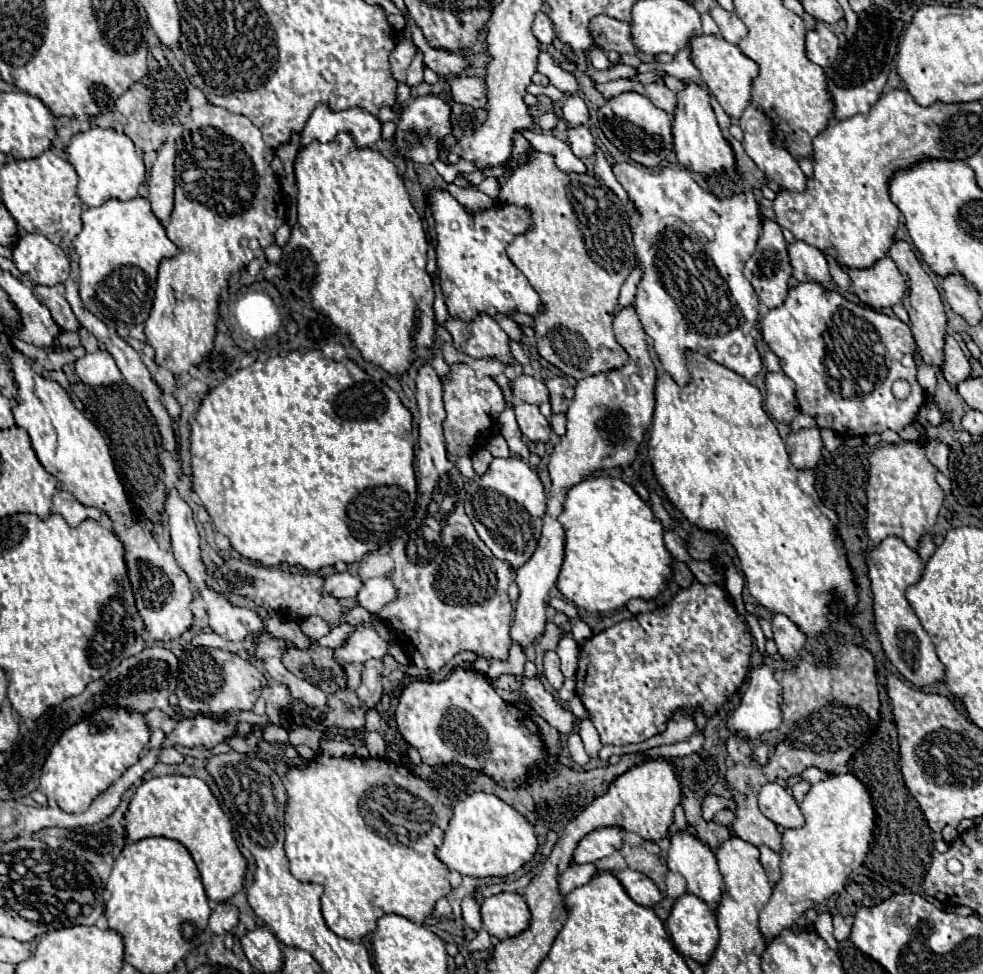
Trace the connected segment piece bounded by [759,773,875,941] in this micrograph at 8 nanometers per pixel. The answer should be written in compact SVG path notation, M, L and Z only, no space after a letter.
M849 773L815 783L799 809L805 825L783 833L781 879L773 885L773 895L759 913L759 929L767 941L789 929L807 909L829 899L833 893L841 893L847 877L861 867L871 843L875 823L871 797L865 785Z

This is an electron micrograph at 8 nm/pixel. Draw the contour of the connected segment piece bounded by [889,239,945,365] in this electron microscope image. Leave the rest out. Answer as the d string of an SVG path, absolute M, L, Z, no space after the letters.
M895 239L893 245L891 245L891 249L889 249L889 257L895 261L897 269L906 278L908 291L902 304L909 315L909 326L911 331L913 331L915 343L917 343L917 347L923 353L923 359L927 363L941 365L943 363L943 337L945 337L945 309L943 309L943 303L941 303L941 295L935 289L931 277L923 271L921 263L915 257L913 249L909 247L909 243L905 243L903 239Z

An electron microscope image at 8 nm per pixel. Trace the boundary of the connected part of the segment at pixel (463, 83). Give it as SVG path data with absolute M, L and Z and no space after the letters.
M467 73L451 77L445 93L449 95L449 99L453 99L457 103L463 103L463 105L471 105L475 109L479 109L479 107L485 105L483 79L469 77Z

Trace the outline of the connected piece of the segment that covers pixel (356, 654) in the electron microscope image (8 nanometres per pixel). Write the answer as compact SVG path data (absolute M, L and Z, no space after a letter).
M371 621L371 625L357 625L355 633L349 637L347 645L335 649L335 659L339 663L365 663L367 659L383 659L387 655L389 629L381 621Z

